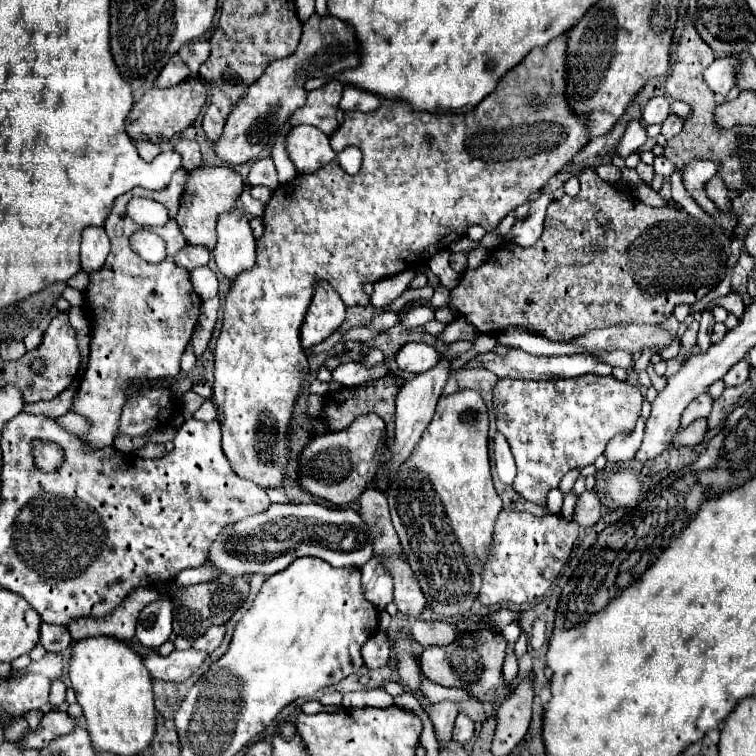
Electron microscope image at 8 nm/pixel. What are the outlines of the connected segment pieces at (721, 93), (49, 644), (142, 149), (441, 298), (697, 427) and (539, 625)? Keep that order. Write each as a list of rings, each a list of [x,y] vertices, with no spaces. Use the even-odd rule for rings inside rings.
[[[717,58],[711,66],[705,68],[703,80],[705,84],[717,94],[717,98],[725,98],[729,90],[735,86],[735,72],[737,72],[739,60],[737,58]]]
[[[41,624],[41,644],[47,652],[63,652],[73,642],[67,628],[55,626],[55,624]]]
[[[137,142],[137,152],[143,160],[153,160],[153,154],[159,154],[161,148],[151,142]]]
[[[439,286],[437,290],[435,290],[435,296],[428,301],[432,308],[443,308],[443,306],[447,306],[449,304],[449,290],[445,288],[445,286]]]
[[[695,420],[673,438],[673,446],[697,446],[707,432],[707,420]]]
[[[535,618],[533,620],[533,630],[531,630],[531,646],[537,650],[545,642],[545,620]]]

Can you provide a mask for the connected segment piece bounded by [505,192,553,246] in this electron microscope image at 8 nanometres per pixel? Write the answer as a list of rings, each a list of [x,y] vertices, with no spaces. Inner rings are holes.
[[[541,192],[537,200],[529,202],[529,214],[523,220],[517,220],[505,238],[517,246],[533,246],[543,232],[543,218],[549,200],[553,200],[553,194]]]

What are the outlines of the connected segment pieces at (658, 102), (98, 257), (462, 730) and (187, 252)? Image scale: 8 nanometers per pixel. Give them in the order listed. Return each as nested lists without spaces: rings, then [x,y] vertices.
[[[657,96],[649,100],[643,110],[645,124],[663,124],[667,116],[669,116],[669,100],[665,96]]]
[[[89,226],[83,230],[83,240],[81,240],[81,270],[83,272],[95,272],[105,264],[109,256],[109,238],[103,228]]]
[[[459,714],[455,720],[455,728],[453,728],[453,740],[465,744],[471,740],[473,732],[475,732],[473,720],[469,720],[469,716],[465,716],[465,714]]]
[[[185,246],[173,260],[177,260],[177,266],[185,268],[185,270],[193,270],[197,266],[205,266],[211,258],[211,252],[203,246]]]

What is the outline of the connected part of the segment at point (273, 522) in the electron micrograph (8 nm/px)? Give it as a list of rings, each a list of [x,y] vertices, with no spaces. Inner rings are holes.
[[[271,504],[267,512],[249,516],[229,526],[211,546],[209,562],[221,568],[229,576],[251,576],[251,574],[277,574],[301,556],[317,556],[327,560],[331,566],[355,566],[361,568],[373,558],[373,542],[369,540],[369,528],[361,514],[351,508],[325,508],[321,504]]]

